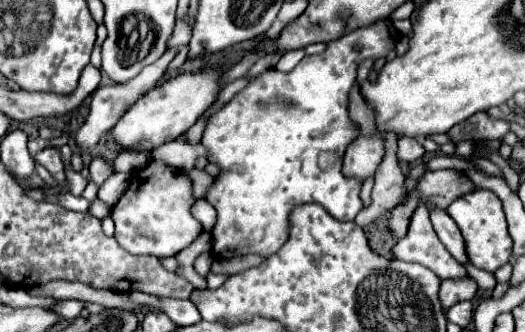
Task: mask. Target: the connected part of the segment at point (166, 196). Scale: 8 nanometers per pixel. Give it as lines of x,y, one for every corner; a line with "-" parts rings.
150,161
146,167
132,173
128,187
118,203
112,207
112,221
116,225
116,241
132,255
156,255
172,257
186,249
200,233
202,225
192,217
192,205
196,197
192,193
192,181
164,161

